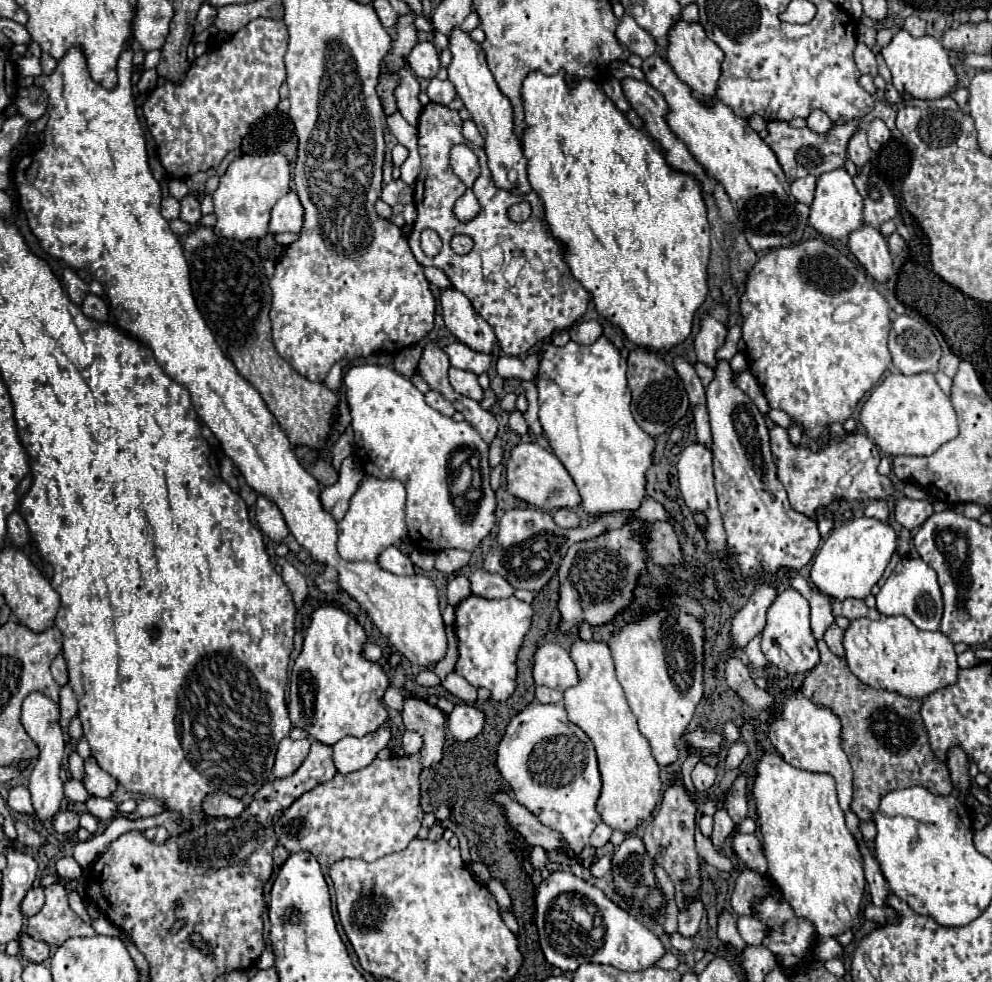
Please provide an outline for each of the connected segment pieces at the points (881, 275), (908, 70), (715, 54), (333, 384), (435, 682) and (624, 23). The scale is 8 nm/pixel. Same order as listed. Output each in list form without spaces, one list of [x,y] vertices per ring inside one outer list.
[[[863,224],[849,234],[847,244],[857,260],[865,266],[869,276],[873,276],[877,282],[887,282],[893,272],[893,258],[889,254],[885,236],[877,228]]]
[[[901,28],[893,36],[893,40],[881,50],[881,56],[885,58],[885,64],[891,70],[893,86],[899,92],[909,92],[913,98],[923,98],[923,100],[943,98],[957,84],[957,76],[955,76],[955,70],[949,64],[947,50],[933,36],[915,38],[907,30]]]
[[[677,18],[673,22],[673,26],[669,28],[667,34],[667,62],[671,64],[671,68],[675,70],[675,74],[691,86],[693,94],[703,100],[709,102],[709,98],[715,94],[717,90],[717,80],[719,80],[719,68],[721,68],[721,60],[723,60],[723,52],[719,50],[719,46],[715,42],[711,42],[707,38],[707,34],[703,32],[703,26],[697,22],[685,22],[683,18]]]
[[[341,360],[339,364],[335,364],[329,373],[327,374],[327,378],[323,380],[324,384],[327,384],[327,388],[331,388],[331,390],[339,390],[339,386],[341,386],[341,376],[343,376],[343,366],[348,365],[349,360]]]
[[[423,668],[417,676],[417,684],[421,686],[439,686],[439,676],[433,672],[433,668]]]
[[[627,14],[621,18],[621,24],[617,26],[615,34],[617,34],[617,40],[629,48],[629,52],[641,58],[649,58],[657,50],[655,38],[641,26],[637,26],[637,22]]]

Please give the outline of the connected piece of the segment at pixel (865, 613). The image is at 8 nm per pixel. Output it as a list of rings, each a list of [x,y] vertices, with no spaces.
[[[829,598],[831,602],[831,612],[833,616],[845,616],[847,620],[855,620],[855,618],[869,618],[877,620],[880,613],[876,608],[869,608],[865,604],[865,600],[855,600],[855,598],[847,598],[847,600],[837,600],[837,598]]]

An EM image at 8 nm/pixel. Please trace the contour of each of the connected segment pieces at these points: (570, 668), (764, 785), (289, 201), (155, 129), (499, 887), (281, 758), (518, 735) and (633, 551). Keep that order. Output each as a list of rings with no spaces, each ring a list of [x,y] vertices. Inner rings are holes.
[[[547,642],[541,648],[537,648],[533,656],[533,680],[535,684],[561,692],[575,686],[577,670],[567,648],[553,642]]]
[[[767,752],[755,764],[751,794],[763,836],[763,852],[769,862],[767,874],[777,882],[795,916],[811,920],[819,936],[845,932],[847,926],[835,916],[835,906],[845,904],[851,916],[857,918],[865,876],[859,842],[849,832],[837,802],[835,778],[795,768],[781,756]]]
[[[289,192],[283,196],[271,212],[271,222],[269,222],[269,232],[283,234],[283,232],[301,232],[303,228],[303,206],[299,202],[297,192]]]
[[[255,18],[229,40],[211,46],[203,56],[195,58],[187,74],[179,82],[165,82],[157,86],[147,102],[143,104],[143,114],[147,128],[157,142],[157,156],[161,166],[171,178],[185,180],[187,176],[217,168],[221,160],[241,146],[243,136],[249,128],[265,114],[273,112],[279,104],[279,88],[285,82],[283,56],[287,50],[287,28],[281,20]]]
[[[491,879],[491,881],[487,884],[487,888],[493,897],[496,899],[498,905],[503,908],[509,908],[512,913],[514,913],[511,898],[503,886],[503,884],[497,879]]]
[[[283,738],[279,748],[277,748],[273,776],[275,778],[291,776],[299,768],[299,764],[303,764],[303,760],[309,752],[309,746],[311,746],[311,740],[307,740],[307,738],[303,738],[303,740]]]
[[[529,704],[507,726],[499,744],[497,764],[503,778],[511,784],[515,800],[529,808],[545,826],[561,832],[579,854],[595,826],[601,822],[595,804],[601,794],[601,774],[589,736],[567,720],[563,704]]]
[[[631,520],[617,532],[605,532],[589,542],[573,544],[559,564],[559,612],[561,630],[577,632],[579,622],[587,620],[591,626],[611,622],[631,600],[637,576],[645,570],[645,552],[641,542],[643,524]]]

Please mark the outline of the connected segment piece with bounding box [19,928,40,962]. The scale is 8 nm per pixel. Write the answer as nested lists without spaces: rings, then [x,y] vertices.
[[[27,928],[27,930],[29,930],[29,936],[21,936],[21,938],[19,938],[21,950],[23,950],[23,954],[25,954],[27,960],[31,960],[31,962],[40,962],[40,951],[34,943],[35,940],[33,940],[30,928]]]

